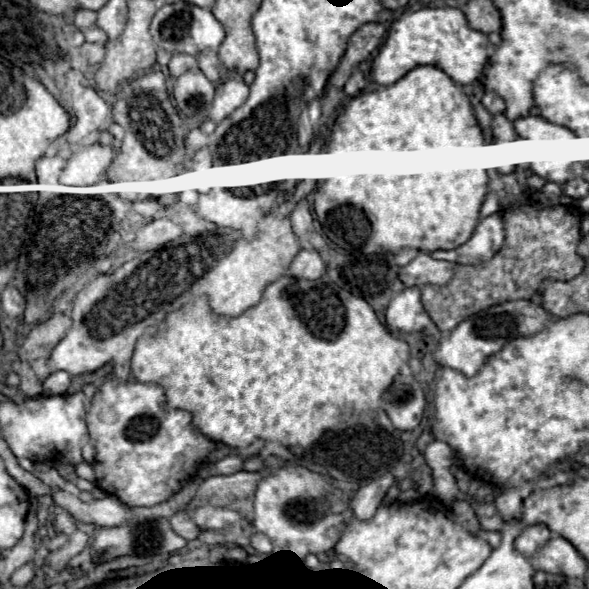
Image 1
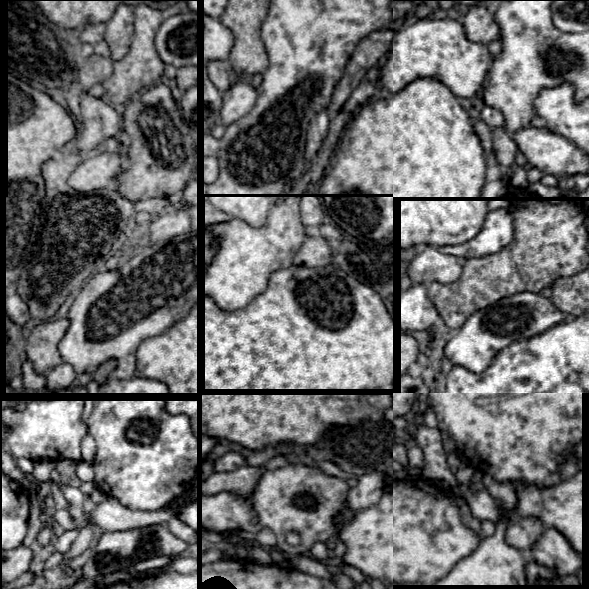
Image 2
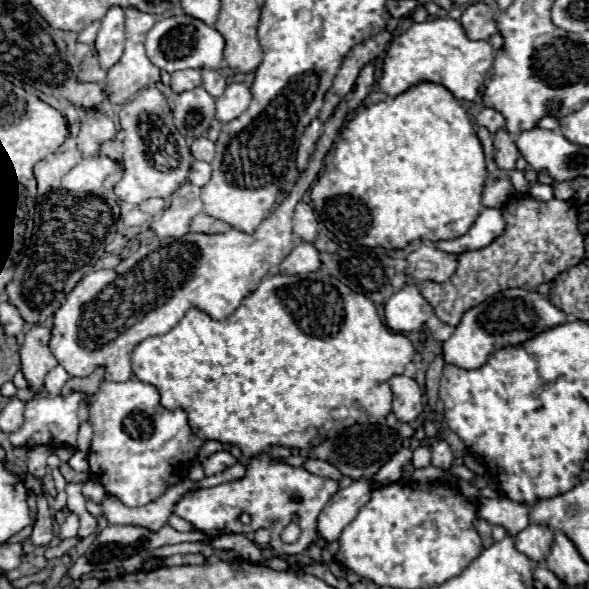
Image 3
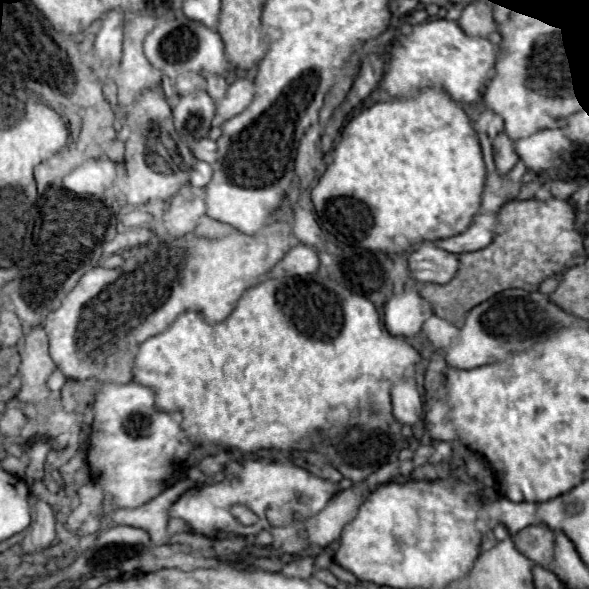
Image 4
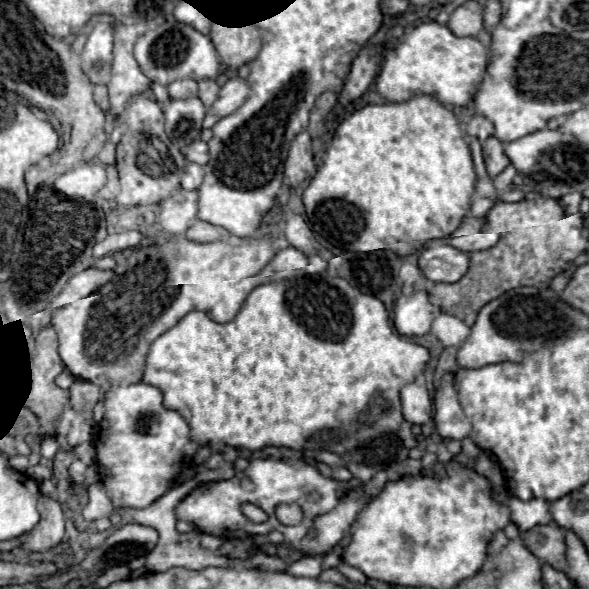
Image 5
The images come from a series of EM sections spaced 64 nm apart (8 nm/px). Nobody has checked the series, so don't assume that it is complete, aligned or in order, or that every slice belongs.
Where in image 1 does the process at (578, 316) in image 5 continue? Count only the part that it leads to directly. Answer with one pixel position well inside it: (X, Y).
(472, 341)

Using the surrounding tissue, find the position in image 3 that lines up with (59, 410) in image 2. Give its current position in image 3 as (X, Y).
(57, 402)

